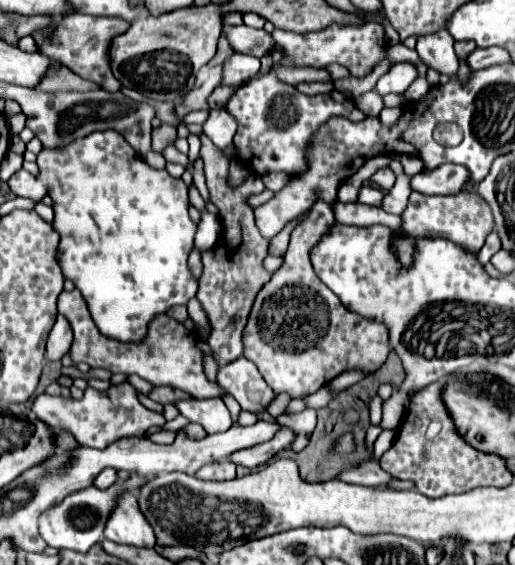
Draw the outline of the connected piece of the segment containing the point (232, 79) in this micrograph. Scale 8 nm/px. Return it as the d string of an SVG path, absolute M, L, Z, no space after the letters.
M234 53L222 63L222 83L220 85L238 87L242 81L250 79L258 71L260 71L260 59L248 57L242 53Z

